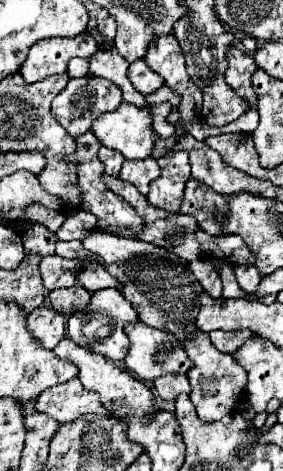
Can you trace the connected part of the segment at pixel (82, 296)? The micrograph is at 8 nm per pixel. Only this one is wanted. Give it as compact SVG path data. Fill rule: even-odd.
M66 287L66 289L54 289L50 293L50 303L54 311L68 317L70 313L84 309L90 303L90 293L82 287Z

